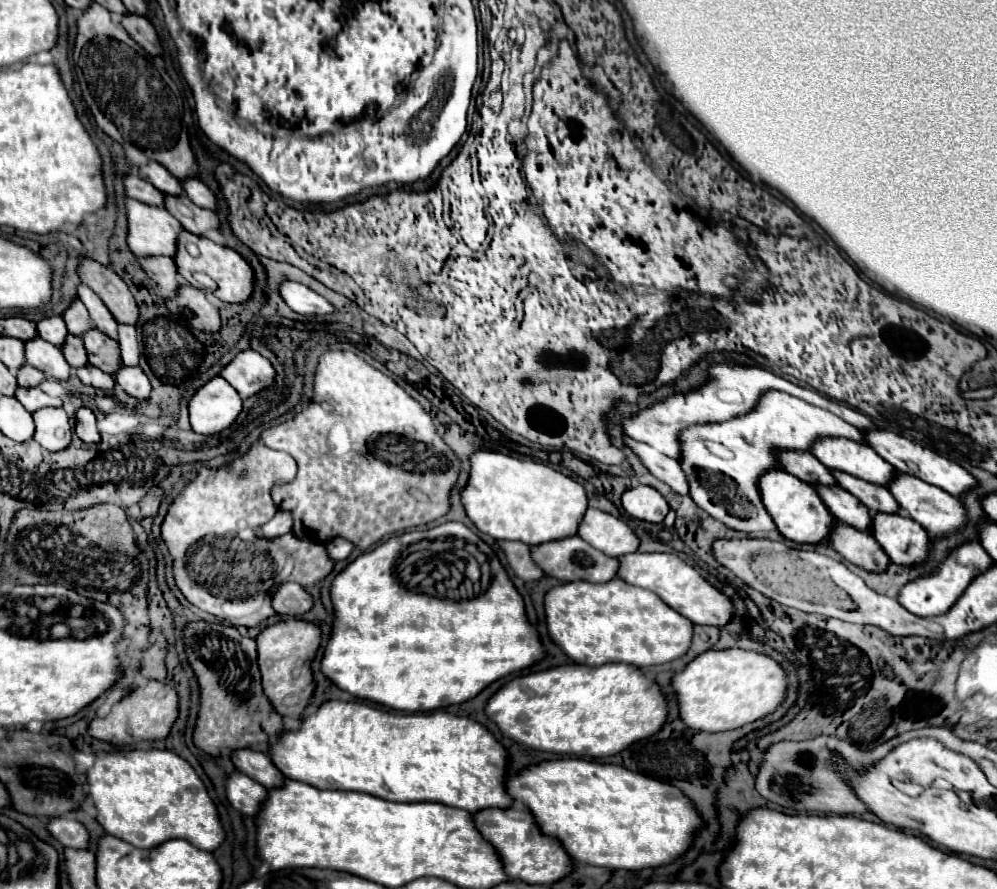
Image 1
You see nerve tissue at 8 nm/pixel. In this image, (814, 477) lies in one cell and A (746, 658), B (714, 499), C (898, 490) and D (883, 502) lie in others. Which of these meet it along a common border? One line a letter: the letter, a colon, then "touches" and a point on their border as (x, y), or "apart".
A: apart
B: touches (790, 450)
C: apart
D: touches (835, 478)

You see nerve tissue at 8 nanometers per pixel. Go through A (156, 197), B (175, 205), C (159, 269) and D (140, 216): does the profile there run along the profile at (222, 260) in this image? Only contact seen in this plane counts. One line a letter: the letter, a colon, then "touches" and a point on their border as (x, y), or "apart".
A: apart
B: touches (194, 234)
C: touches (178, 270)
D: touches (177, 242)

